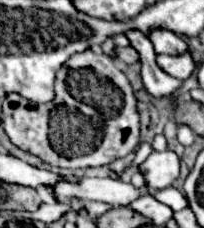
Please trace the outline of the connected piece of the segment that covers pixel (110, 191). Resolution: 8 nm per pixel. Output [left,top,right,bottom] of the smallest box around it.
[53,179,153,205]

